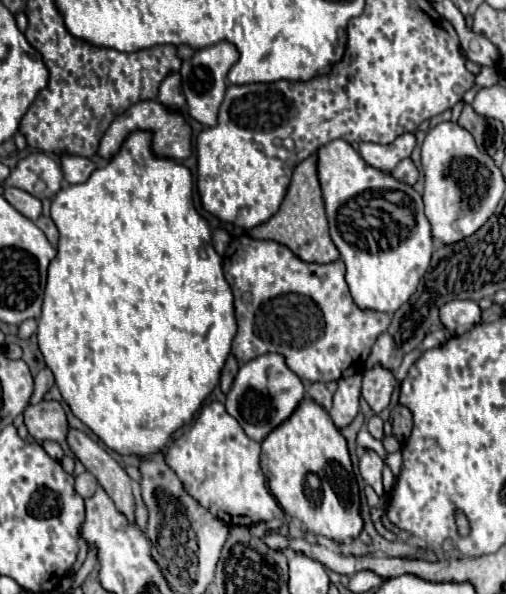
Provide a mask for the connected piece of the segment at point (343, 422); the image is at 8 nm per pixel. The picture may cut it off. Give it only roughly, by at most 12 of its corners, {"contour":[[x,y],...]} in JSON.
{"contour":[[361,373],[339,379],[329,411],[337,429],[359,413]]}

